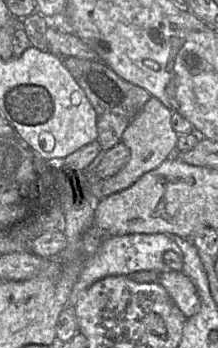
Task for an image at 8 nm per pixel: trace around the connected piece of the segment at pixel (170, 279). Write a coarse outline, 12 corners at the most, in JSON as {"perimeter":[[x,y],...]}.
{"perimeter":[[140,271],[137,283],[162,285],[186,318],[200,310],[196,287],[182,271]]}

